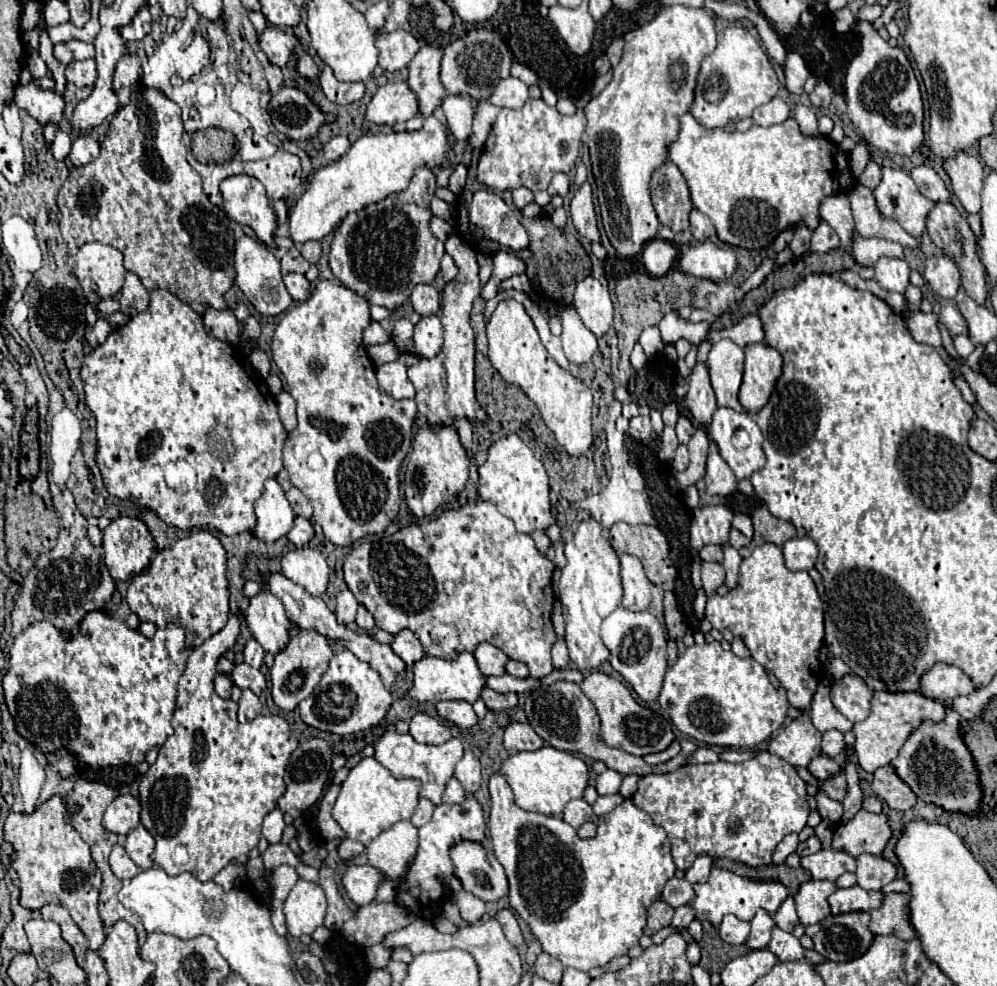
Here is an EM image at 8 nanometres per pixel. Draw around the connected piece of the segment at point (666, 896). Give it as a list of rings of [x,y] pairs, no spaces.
[[[672,877],[662,893],[662,899],[672,905],[672,907],[680,907],[680,905],[688,905],[694,899],[694,889],[686,879],[678,879]]]

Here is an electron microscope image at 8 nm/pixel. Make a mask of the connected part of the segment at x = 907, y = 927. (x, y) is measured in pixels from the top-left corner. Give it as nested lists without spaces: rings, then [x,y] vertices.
[[[890,893],[884,897],[880,909],[870,911],[870,931],[874,935],[894,935],[898,939],[910,941],[916,937],[916,929],[910,923],[910,895]]]

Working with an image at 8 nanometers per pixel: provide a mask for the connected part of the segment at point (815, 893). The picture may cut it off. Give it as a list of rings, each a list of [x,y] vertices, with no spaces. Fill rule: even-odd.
[[[808,881],[802,883],[796,893],[796,911],[802,925],[820,923],[830,915],[828,897],[836,891],[832,881]]]

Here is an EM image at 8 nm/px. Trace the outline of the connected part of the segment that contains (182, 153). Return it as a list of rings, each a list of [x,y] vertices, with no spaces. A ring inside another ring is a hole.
[[[138,87],[134,91],[134,97],[130,101],[130,105],[126,107],[120,107],[118,113],[114,115],[110,127],[108,127],[108,133],[106,133],[106,139],[102,141],[102,151],[100,151],[100,157],[96,161],[92,161],[90,165],[84,165],[84,167],[78,167],[70,173],[70,177],[64,181],[60,193],[58,193],[58,205],[60,205],[60,213],[62,213],[62,219],[60,219],[60,229],[62,229],[62,235],[64,235],[64,243],[66,243],[66,249],[70,255],[74,255],[84,243],[90,243],[90,241],[100,241],[100,243],[108,243],[116,249],[120,249],[124,253],[124,267],[126,271],[130,273],[136,273],[142,281],[142,285],[148,289],[148,291],[154,291],[154,289],[168,289],[172,295],[176,295],[180,301],[184,301],[186,305],[190,305],[198,315],[206,313],[208,307],[214,307],[214,309],[224,309],[224,293],[232,287],[234,283],[234,229],[232,229],[232,223],[230,219],[226,217],[226,213],[212,205],[208,201],[208,197],[204,195],[202,191],[202,181],[200,181],[200,175],[188,165],[186,161],[186,147],[182,143],[182,119],[180,119],[180,109],[178,105],[174,105],[166,95],[162,95],[160,91],[156,89],[146,89],[146,87]]]

